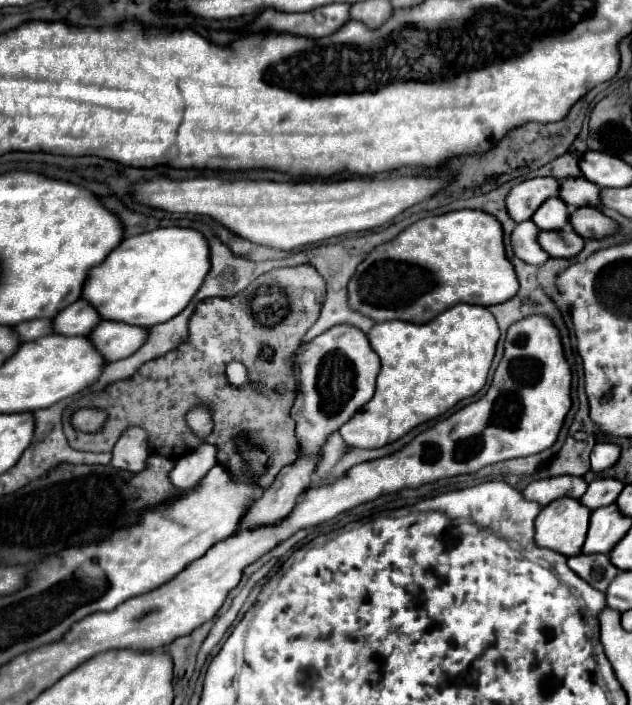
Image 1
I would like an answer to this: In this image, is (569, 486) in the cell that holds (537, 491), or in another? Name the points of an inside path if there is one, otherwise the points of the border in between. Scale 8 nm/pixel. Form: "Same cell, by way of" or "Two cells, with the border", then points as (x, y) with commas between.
Same cell, by way of (553, 487)

